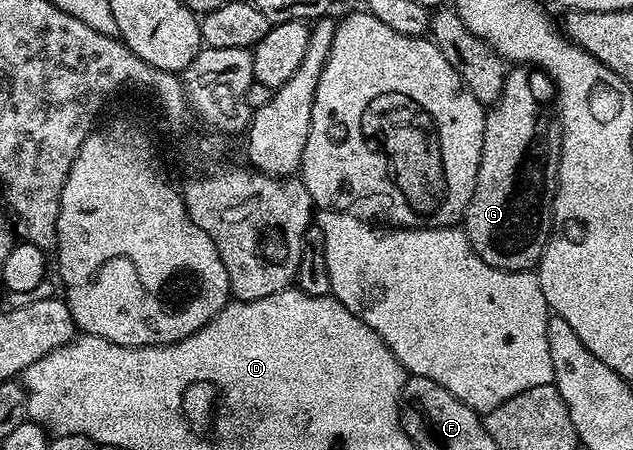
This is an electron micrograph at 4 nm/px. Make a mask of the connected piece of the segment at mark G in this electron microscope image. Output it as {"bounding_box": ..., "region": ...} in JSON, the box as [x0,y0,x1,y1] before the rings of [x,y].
{"bounding_box":[463,64,563,271],"region":[[[517,64],[505,75],[503,92],[497,102],[488,107],[485,116],[485,131],[483,132],[483,152],[479,172],[475,180],[475,192],[465,209],[463,229],[471,240],[471,248],[487,264],[491,264],[500,270],[528,270],[532,271],[540,263],[541,254],[545,251],[545,245],[549,239],[549,232],[553,229],[553,197],[557,194],[557,173],[561,167],[561,139],[563,127],[554,110],[555,87],[548,74],[540,68],[534,68],[529,64]]]}

